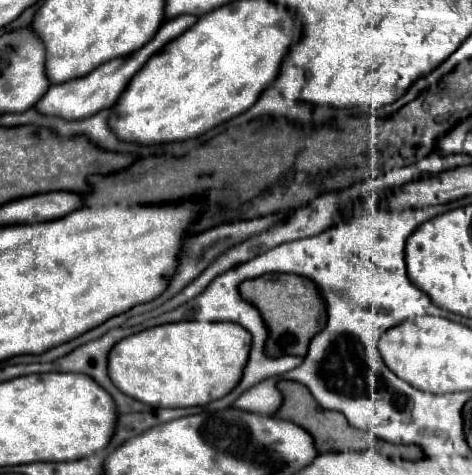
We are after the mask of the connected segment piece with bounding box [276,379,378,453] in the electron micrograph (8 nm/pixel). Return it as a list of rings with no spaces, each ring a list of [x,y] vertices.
[[[278,381],[278,389],[282,391],[284,395],[284,403],[282,407],[278,409],[276,417],[280,419],[288,419],[296,425],[300,425],[302,429],[306,429],[312,437],[314,437],[314,443],[316,443],[316,449],[320,453],[340,453],[340,451],[366,451],[372,447],[372,441],[376,441],[377,435],[374,435],[372,431],[366,431],[361,429],[354,429],[346,417],[338,411],[326,411],[318,405],[318,401],[312,397],[312,393],[302,385],[302,383],[296,383],[296,381]]]

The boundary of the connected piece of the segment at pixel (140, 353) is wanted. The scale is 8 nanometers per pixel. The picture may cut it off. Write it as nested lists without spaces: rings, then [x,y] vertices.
[[[178,321],[118,341],[108,355],[108,373],[122,393],[150,407],[206,407],[238,385],[248,355],[250,333],[238,323]]]

